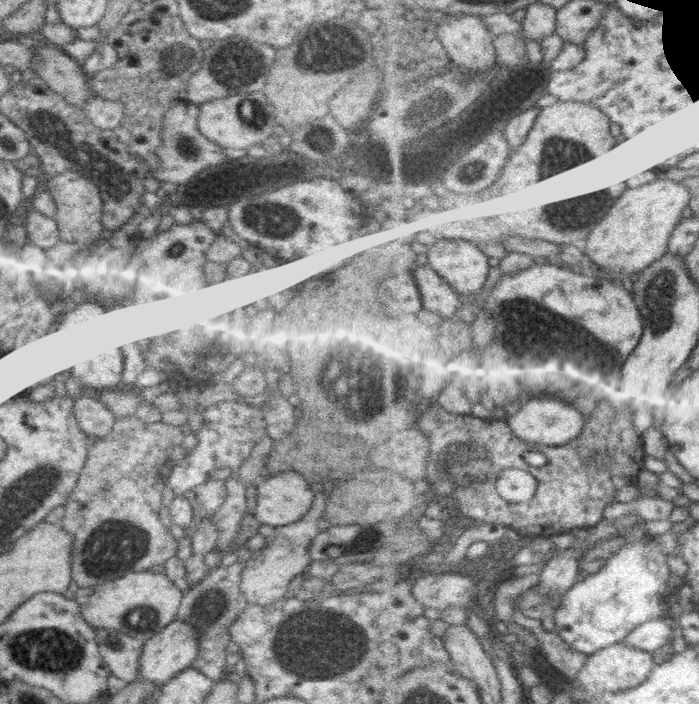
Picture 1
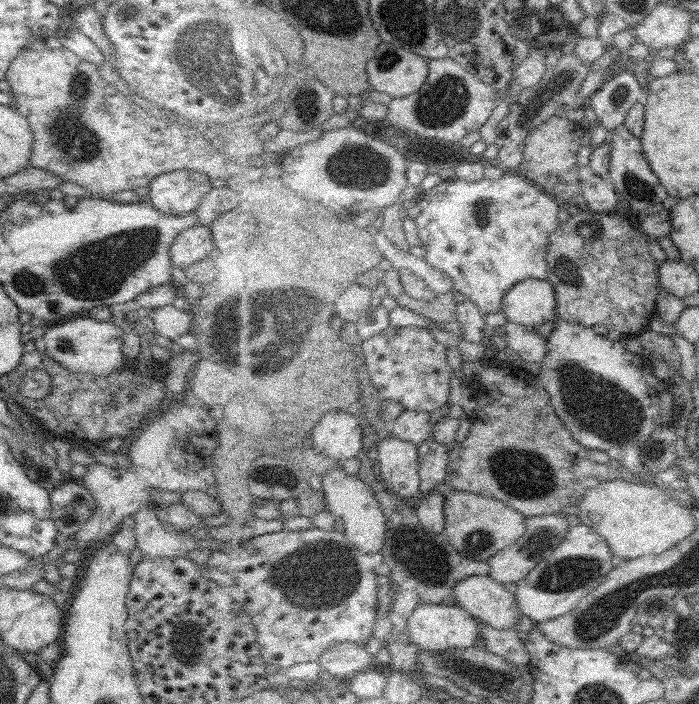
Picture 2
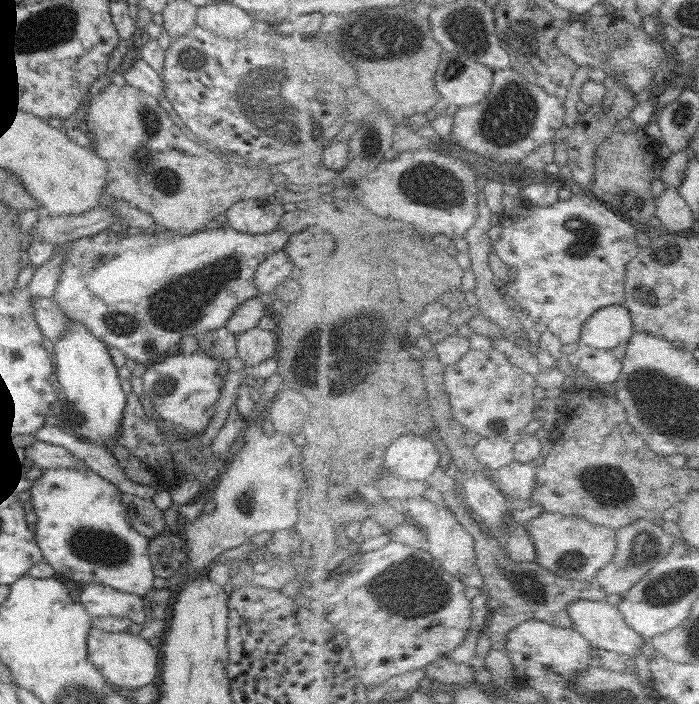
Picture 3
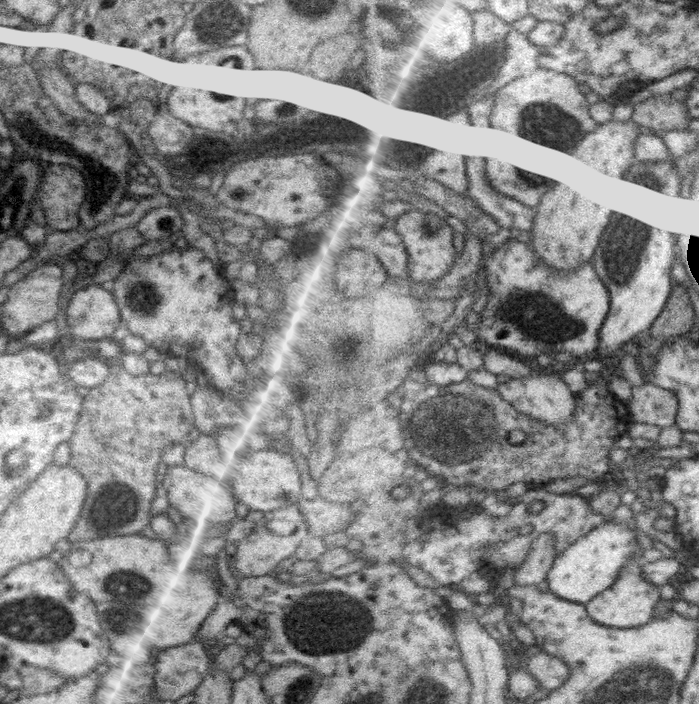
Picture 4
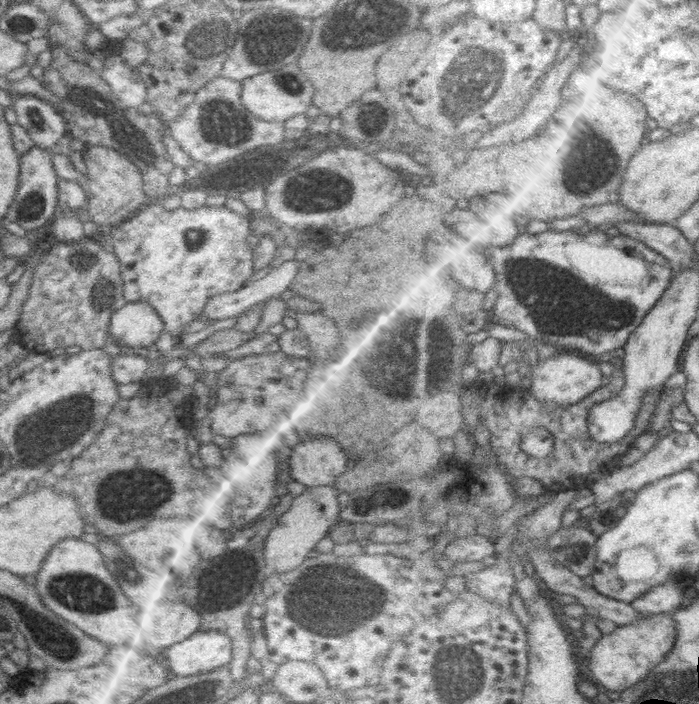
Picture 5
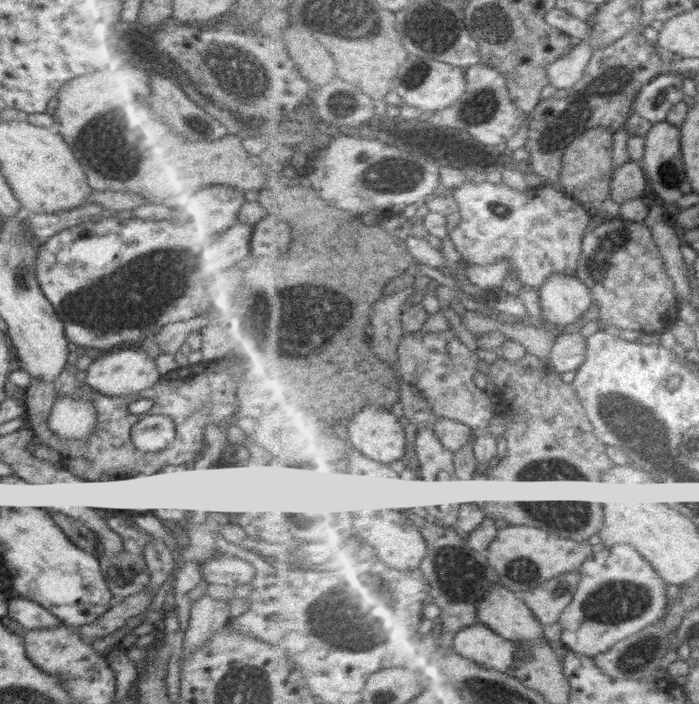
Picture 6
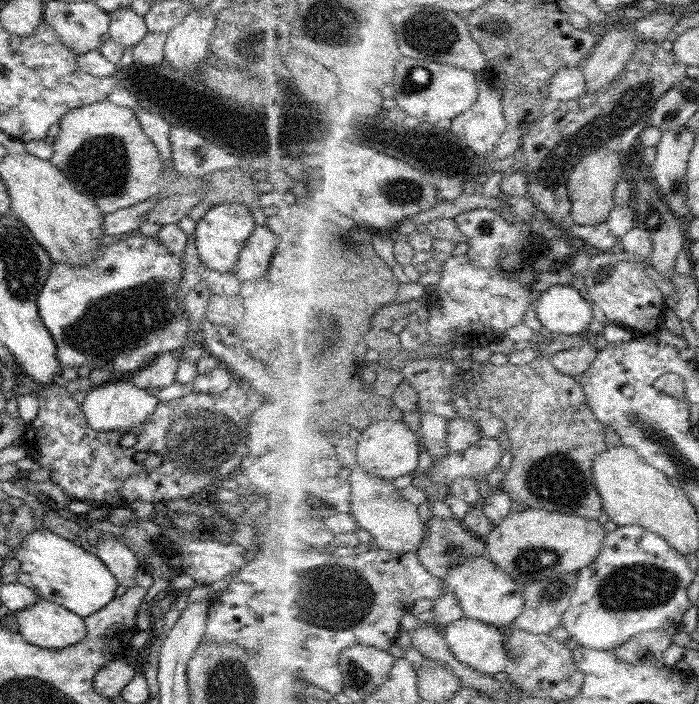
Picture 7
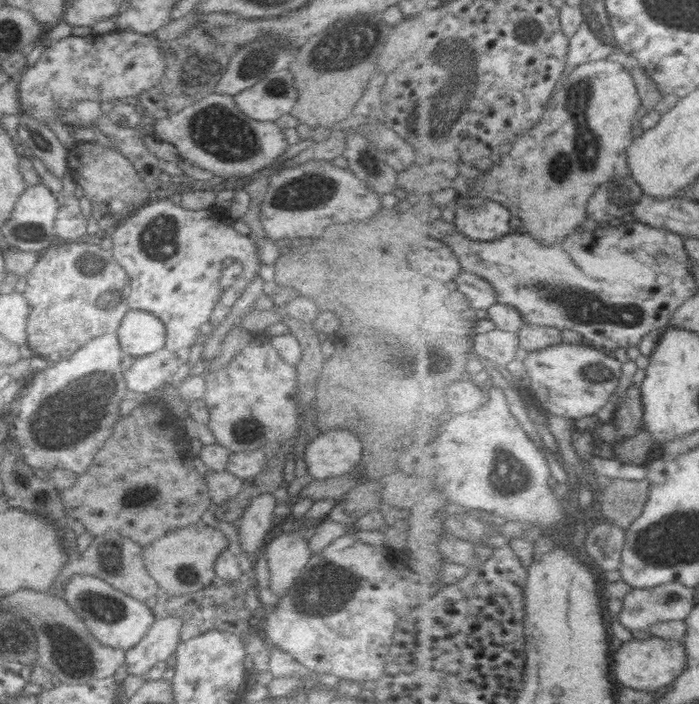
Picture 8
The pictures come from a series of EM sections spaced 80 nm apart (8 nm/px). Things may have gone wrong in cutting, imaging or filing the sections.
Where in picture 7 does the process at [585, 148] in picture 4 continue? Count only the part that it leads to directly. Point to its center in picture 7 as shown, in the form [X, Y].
[66, 224]

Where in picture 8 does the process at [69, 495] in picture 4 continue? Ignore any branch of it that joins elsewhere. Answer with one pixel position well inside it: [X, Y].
[14, 549]

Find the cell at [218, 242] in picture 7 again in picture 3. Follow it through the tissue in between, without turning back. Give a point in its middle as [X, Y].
[256, 216]

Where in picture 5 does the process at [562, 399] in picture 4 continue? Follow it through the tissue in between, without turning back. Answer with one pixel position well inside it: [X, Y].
[566, 379]

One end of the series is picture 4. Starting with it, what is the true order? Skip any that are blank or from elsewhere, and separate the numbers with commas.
4, 7, 1, 6, 5, 2, 3, 8

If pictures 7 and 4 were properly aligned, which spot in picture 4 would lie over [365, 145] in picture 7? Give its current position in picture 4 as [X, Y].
[281, 156]

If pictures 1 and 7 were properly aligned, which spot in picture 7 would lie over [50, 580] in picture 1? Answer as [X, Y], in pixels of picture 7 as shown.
[625, 510]

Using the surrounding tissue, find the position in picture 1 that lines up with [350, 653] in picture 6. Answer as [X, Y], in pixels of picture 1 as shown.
[320, 680]

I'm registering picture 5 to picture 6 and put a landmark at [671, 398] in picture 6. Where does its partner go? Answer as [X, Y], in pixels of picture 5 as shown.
[15, 408]

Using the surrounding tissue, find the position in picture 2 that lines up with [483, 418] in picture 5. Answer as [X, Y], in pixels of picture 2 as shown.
[173, 386]

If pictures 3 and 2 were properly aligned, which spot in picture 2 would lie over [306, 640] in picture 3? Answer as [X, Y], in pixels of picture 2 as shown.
[212, 609]

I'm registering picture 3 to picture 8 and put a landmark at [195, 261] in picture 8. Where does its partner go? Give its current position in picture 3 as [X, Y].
[548, 264]

